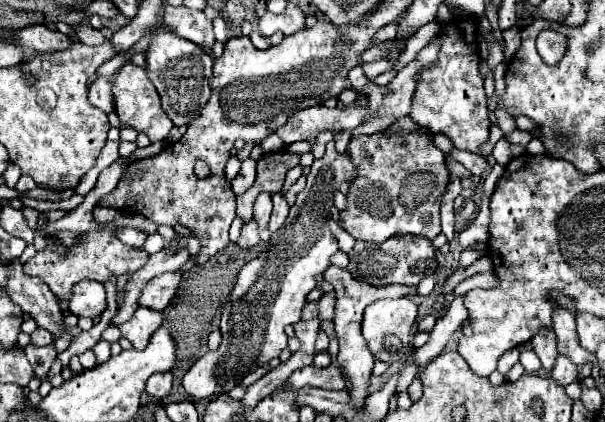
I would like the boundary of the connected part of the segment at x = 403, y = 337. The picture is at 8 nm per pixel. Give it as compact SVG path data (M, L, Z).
M406 296L394 298L394 300L378 300L366 308L366 312L364 312L364 338L366 338L368 348L372 350L376 360L396 364L396 362L402 362L414 350L410 344L410 334L414 330L416 314L418 314L416 304Z

